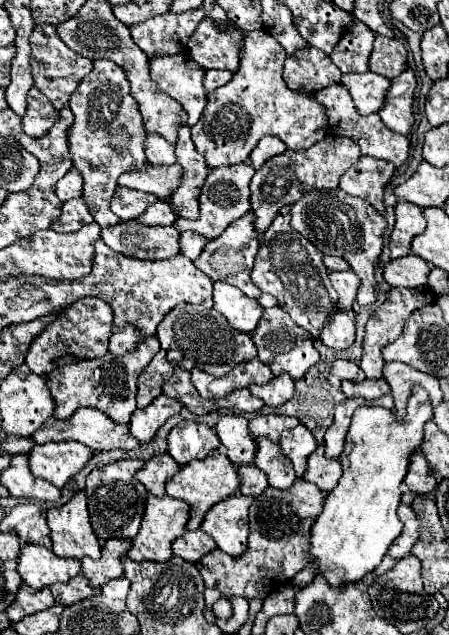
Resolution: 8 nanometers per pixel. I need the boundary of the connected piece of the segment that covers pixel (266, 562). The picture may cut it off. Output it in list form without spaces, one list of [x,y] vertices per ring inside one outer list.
[[[296,478],[296,482],[286,490],[268,486],[250,506],[248,550],[240,556],[228,556],[222,550],[214,550],[196,562],[206,588],[216,588],[226,598],[242,596],[246,600],[264,600],[270,592],[282,588],[282,582],[286,586],[310,560],[310,530],[316,516],[322,512],[324,498],[326,494],[318,486],[302,478]]]

